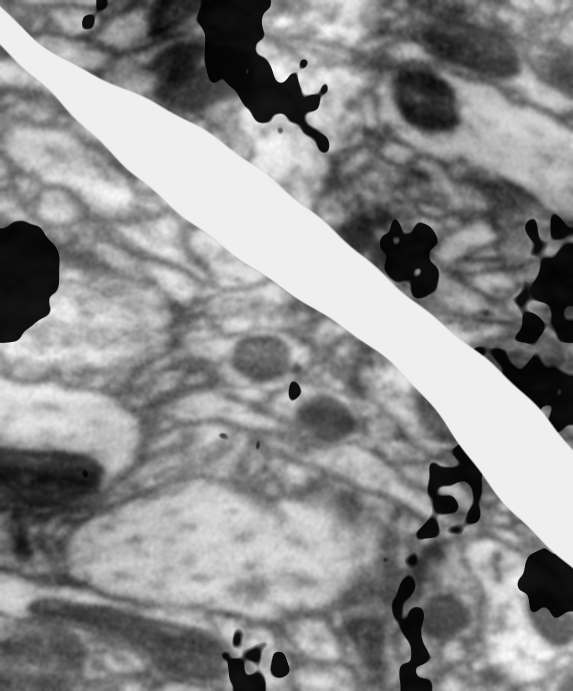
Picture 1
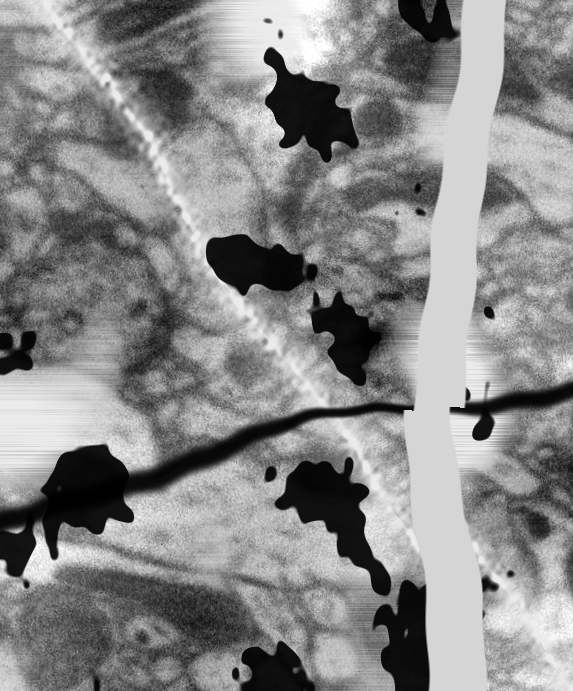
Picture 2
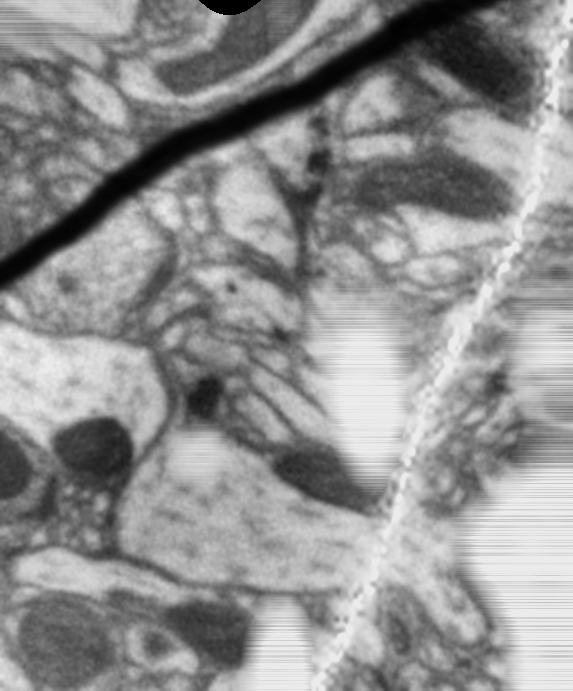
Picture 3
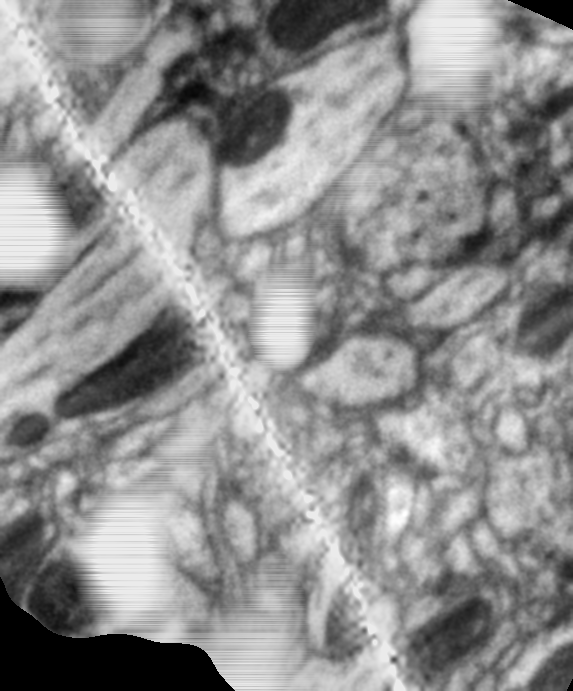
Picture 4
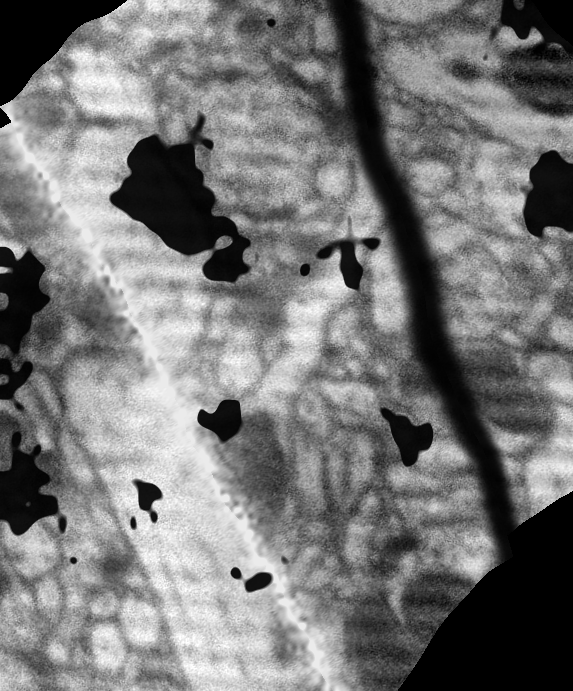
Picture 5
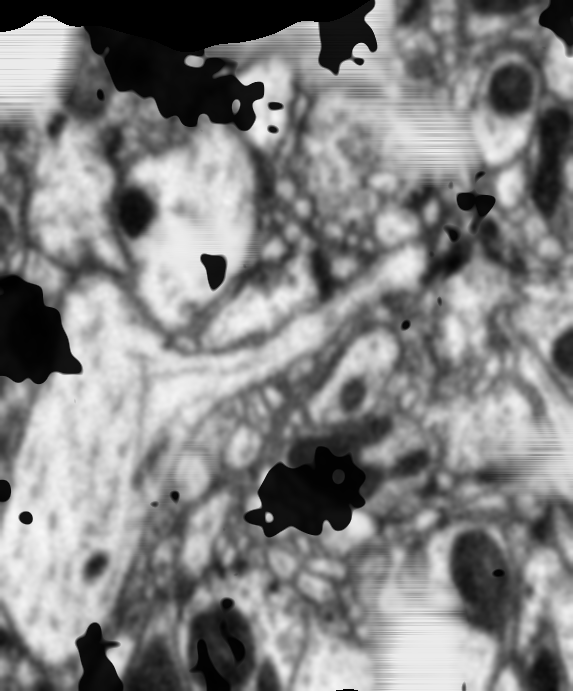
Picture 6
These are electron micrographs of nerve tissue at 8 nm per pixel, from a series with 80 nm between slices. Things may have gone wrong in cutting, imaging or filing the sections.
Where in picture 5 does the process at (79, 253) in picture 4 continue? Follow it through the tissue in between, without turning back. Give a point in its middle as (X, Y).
(82, 473)

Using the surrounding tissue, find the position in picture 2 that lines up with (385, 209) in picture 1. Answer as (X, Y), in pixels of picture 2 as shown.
(319, 233)

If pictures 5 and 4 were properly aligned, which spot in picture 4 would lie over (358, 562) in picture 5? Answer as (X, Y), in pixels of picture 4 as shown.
(75, 498)

